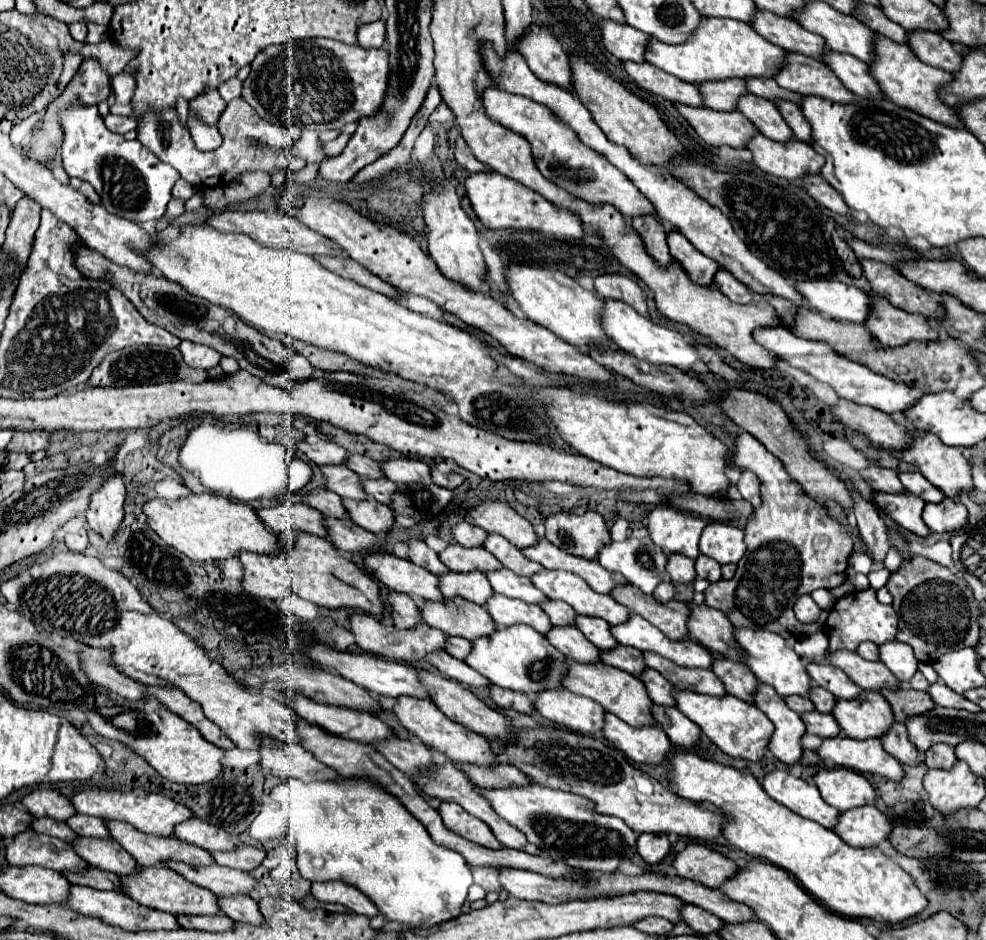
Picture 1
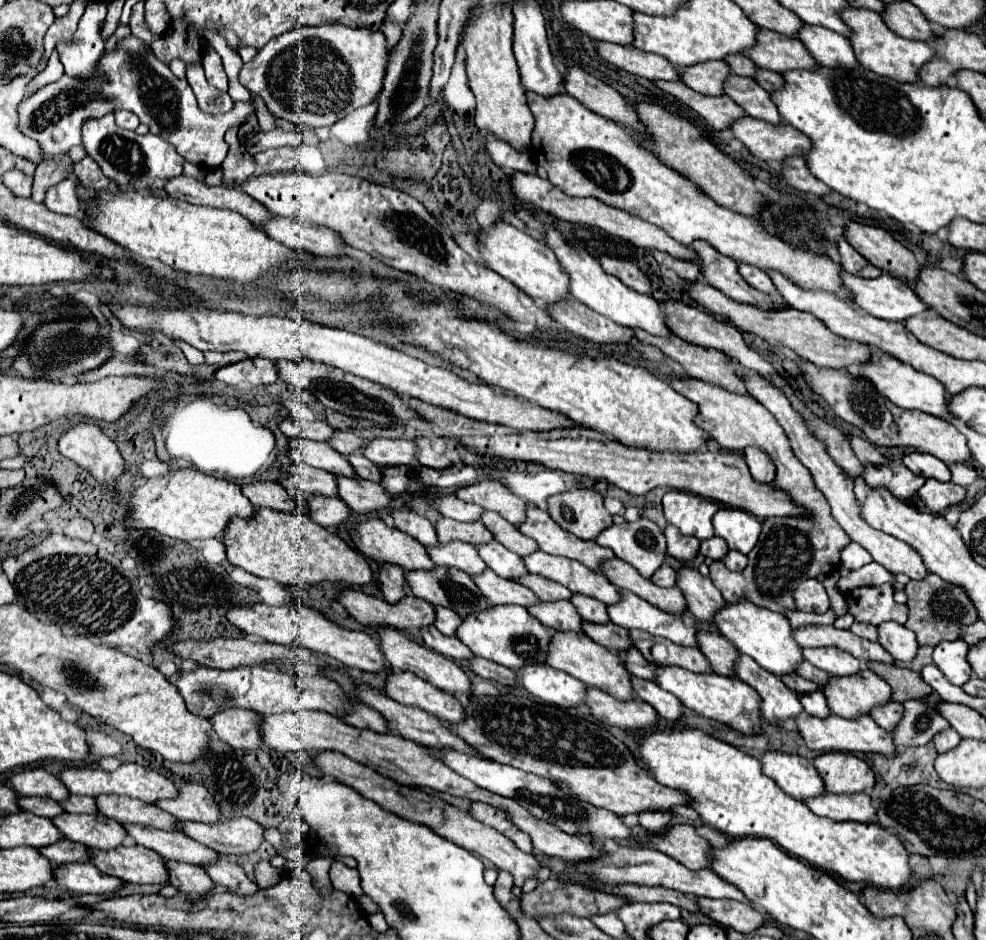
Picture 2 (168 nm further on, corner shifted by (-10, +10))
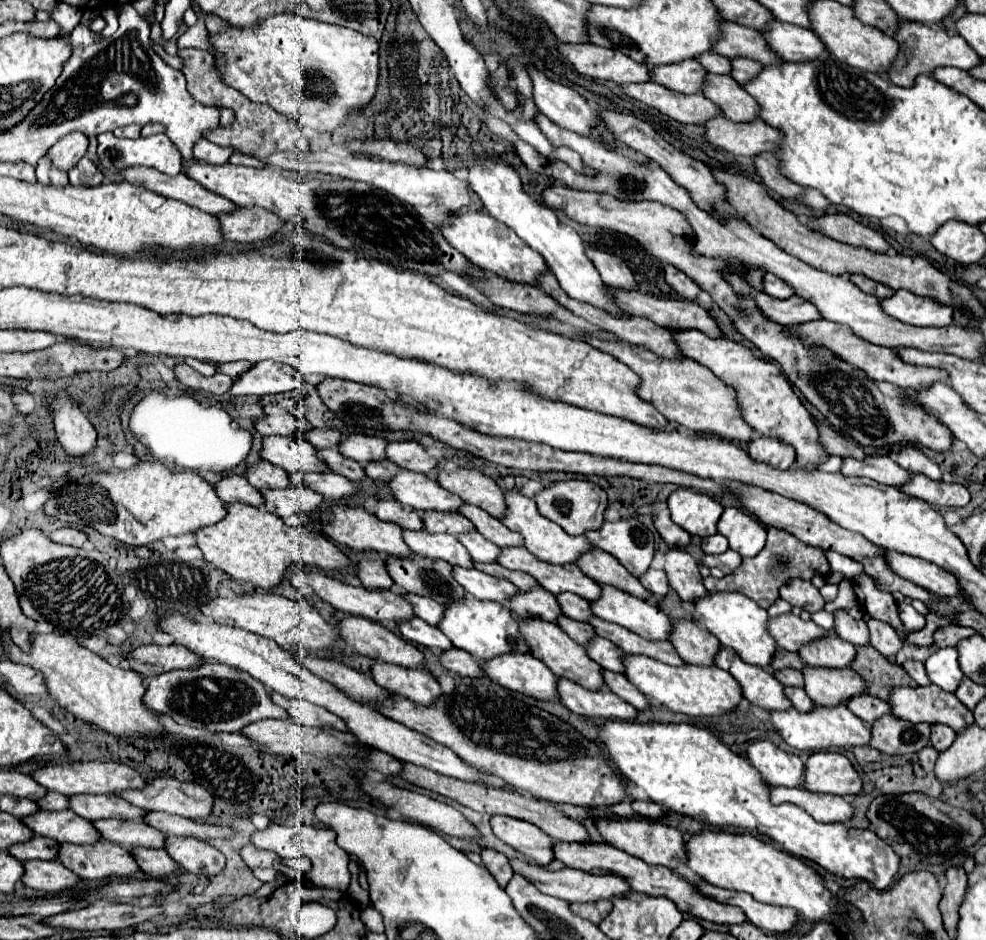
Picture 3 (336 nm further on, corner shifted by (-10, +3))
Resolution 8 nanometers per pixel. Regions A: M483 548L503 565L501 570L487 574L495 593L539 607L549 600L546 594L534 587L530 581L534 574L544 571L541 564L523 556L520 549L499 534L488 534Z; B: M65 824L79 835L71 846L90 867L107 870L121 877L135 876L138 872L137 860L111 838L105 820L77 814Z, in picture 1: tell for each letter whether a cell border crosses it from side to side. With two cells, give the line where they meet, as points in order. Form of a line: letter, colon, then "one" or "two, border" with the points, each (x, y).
A: two, border (502, 567), (511, 569), (515, 573), (529, 578)
B: two, border (79, 837), (95, 837), (110, 837)

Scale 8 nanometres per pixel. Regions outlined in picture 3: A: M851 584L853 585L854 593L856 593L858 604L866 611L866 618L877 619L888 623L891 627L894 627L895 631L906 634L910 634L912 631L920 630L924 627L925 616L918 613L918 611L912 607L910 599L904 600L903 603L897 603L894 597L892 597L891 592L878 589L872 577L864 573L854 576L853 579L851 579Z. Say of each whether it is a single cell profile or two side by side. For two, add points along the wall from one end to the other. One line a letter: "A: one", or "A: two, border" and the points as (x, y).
A: two, border (897, 603), (898, 616), (906, 632)

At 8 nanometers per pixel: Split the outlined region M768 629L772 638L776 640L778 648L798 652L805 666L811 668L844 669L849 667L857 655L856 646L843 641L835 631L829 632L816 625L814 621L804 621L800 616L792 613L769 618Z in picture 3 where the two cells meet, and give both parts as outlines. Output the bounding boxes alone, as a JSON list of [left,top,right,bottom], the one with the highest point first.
[[768,613,831,652],[797,630,857,669]]

